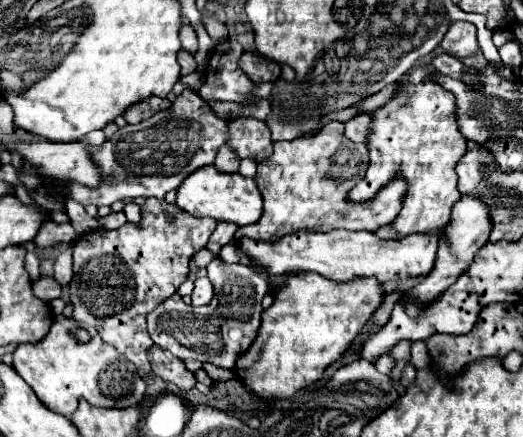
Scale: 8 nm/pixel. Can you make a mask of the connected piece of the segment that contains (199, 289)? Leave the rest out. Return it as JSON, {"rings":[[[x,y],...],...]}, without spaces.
{"rings":[[[202,277],[202,279],[196,279],[194,281],[194,291],[192,291],[192,305],[208,305],[208,301],[212,299],[214,291],[212,291],[212,283]]]}

